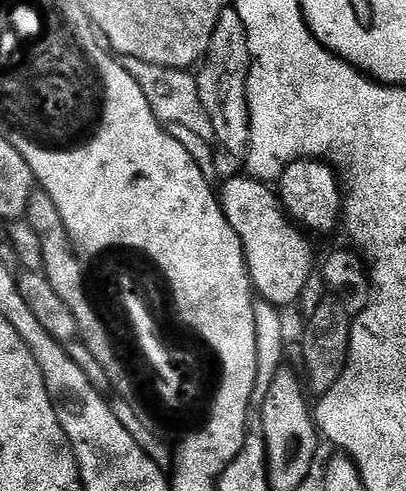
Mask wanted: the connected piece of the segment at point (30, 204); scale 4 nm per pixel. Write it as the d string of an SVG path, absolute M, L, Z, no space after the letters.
M35 191L27 199L25 220L33 227L41 245L41 255L43 256L41 271L49 279L49 287L53 287L53 291L57 291L57 295L61 297L61 303L65 303L65 307L73 315L78 336L80 338L83 336L83 341L87 344L92 359L107 372L107 375L122 374L125 367L115 354L115 345L111 342L106 327L103 326L104 318L97 312L96 306L87 297L84 286L80 284L80 276L85 272L85 266L79 262L80 254L77 252L76 246L71 244L71 236L67 234L67 228L61 219L61 211L57 211L53 199L49 199L47 193Z

